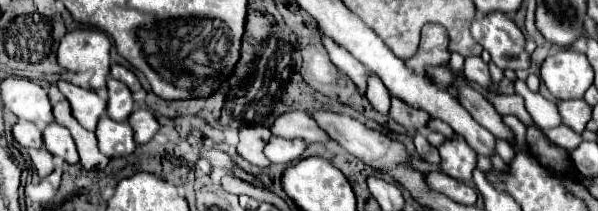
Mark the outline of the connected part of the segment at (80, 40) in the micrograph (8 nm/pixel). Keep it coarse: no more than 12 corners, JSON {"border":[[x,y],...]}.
{"border":[[98,29],[62,37],[58,63],[90,73],[94,89],[110,75],[110,39]]}

